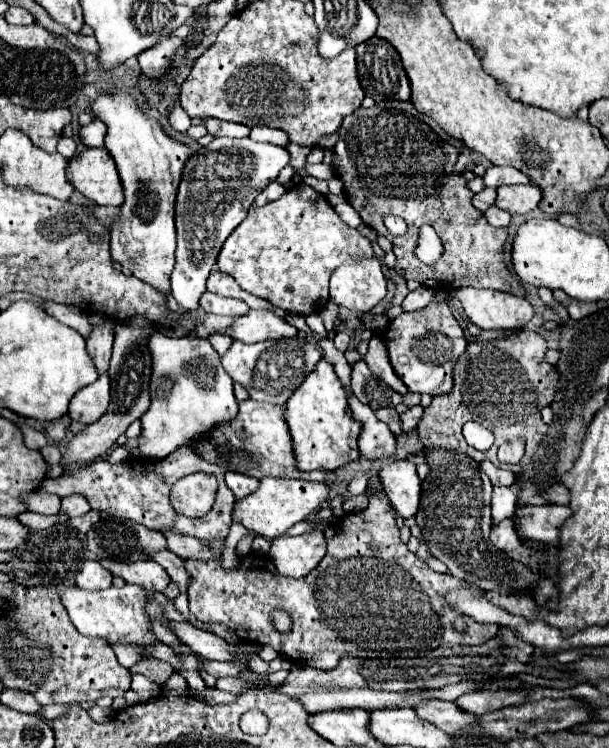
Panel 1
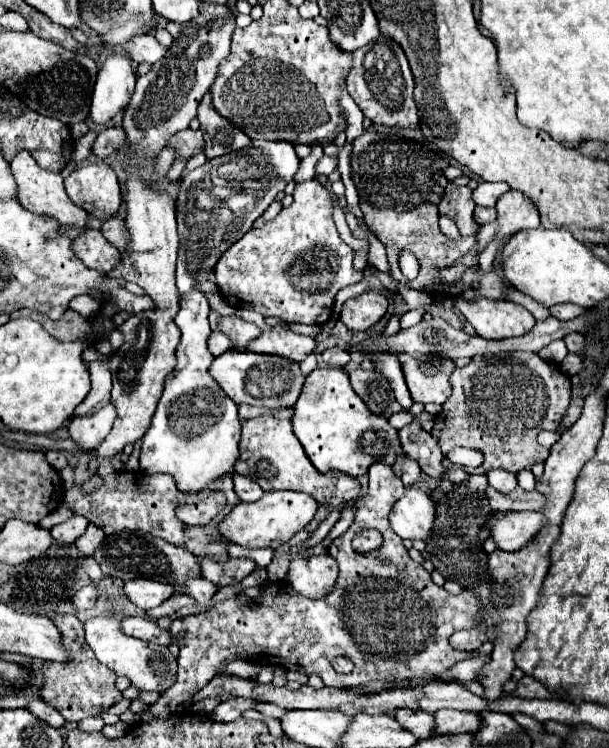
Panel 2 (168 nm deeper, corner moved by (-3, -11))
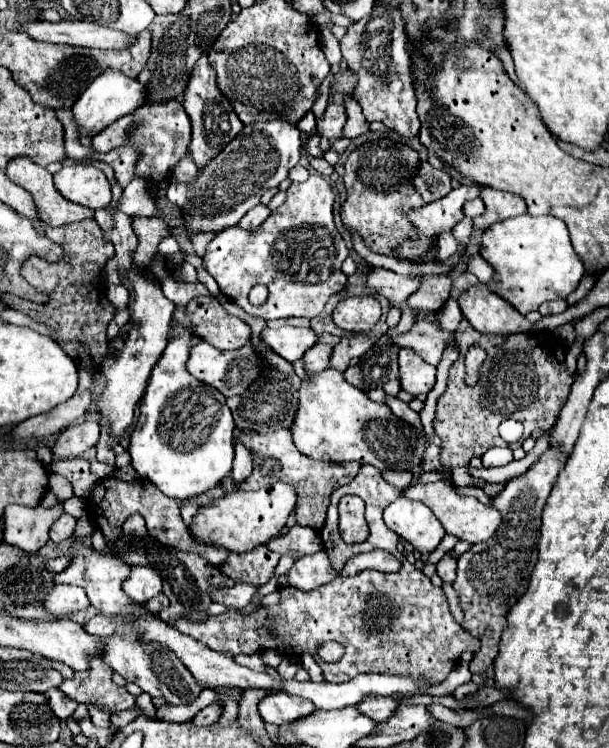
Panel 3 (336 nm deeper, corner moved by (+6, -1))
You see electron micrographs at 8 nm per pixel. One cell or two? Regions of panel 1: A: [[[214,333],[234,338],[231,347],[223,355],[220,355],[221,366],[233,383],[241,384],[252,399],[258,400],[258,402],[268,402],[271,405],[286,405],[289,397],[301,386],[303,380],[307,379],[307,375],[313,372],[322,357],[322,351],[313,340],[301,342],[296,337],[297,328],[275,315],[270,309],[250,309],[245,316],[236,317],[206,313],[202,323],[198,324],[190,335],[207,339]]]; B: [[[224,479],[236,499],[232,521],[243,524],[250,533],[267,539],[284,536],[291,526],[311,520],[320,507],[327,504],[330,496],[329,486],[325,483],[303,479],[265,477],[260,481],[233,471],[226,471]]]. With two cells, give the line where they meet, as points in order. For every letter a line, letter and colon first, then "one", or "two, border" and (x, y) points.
A: two, border (295, 337), (265, 339), (254, 343), (246, 343), (239, 339), (234, 339)
B: two, border (260, 481), (254, 491), (236, 499)

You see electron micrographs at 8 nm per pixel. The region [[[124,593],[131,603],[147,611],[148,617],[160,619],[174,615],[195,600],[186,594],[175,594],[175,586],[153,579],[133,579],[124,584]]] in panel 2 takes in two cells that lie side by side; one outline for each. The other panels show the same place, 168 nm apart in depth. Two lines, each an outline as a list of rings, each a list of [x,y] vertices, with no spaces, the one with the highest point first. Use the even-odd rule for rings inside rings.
[[[145,578],[125,582],[123,589],[132,604],[146,611],[157,608],[161,603],[166,602],[166,599],[170,598],[172,594],[175,594],[175,586]]]
[[[172,594],[170,598],[166,599],[166,602],[158,605],[157,608],[147,610],[148,617],[152,619],[160,619],[160,617],[166,617],[174,615],[180,609],[190,606],[195,600],[186,594]]]

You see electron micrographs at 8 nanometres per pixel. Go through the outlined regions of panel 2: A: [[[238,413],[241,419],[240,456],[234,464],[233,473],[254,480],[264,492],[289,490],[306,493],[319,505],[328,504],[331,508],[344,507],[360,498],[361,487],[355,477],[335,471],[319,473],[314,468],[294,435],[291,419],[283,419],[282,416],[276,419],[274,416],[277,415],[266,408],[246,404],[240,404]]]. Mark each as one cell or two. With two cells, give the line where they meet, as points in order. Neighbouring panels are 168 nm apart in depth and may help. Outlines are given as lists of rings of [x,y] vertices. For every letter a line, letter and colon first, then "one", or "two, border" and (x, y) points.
A: two, border (269, 413), (247, 418), (241, 422)

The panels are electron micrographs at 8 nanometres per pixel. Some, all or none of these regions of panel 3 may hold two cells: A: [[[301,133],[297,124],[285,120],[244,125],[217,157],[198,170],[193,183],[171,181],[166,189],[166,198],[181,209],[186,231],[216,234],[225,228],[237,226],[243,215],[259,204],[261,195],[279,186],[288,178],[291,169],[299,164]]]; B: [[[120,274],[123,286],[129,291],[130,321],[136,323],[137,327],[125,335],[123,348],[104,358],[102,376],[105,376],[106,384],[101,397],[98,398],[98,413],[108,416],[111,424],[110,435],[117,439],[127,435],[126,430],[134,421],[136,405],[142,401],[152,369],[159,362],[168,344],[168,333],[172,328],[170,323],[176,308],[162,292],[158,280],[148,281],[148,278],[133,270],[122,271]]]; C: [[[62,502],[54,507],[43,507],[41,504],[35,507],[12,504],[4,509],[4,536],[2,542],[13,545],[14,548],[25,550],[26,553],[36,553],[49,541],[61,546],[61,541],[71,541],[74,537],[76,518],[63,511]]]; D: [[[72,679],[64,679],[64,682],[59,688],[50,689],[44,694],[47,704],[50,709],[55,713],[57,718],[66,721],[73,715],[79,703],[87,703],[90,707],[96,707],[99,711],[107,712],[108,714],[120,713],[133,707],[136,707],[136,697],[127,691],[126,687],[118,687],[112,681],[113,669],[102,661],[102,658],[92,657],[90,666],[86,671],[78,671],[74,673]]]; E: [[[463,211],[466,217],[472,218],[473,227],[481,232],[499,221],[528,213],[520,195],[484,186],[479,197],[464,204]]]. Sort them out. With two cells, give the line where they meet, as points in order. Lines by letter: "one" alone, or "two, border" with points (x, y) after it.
A: one
B: one
C: two, border (64, 512), (50, 526), (50, 540)
D: two, border (57, 688), (68, 696), (78, 703)
E: two, border (479, 196), (484, 205), (484, 210), (472, 218)

